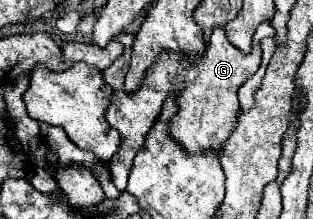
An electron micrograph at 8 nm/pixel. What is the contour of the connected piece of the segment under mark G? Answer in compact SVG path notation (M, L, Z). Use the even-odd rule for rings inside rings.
M263 21L255 31L253 51L243 53L229 43L229 39L225 35L225 27L215 27L213 35L209 39L209 45L205 47L203 57L187 59L187 55L177 55L175 51L163 51L155 59L155 63L149 67L149 71L145 73L142 85L133 93L127 93L123 83L125 83L125 75L127 75L127 67L129 67L127 63L131 57L131 45L133 45L135 35L121 33L115 37L119 43L123 43L125 51L121 57L117 57L113 61L111 67L107 67L103 71L103 79L113 89L111 105L105 111L105 119L111 127L115 127L121 133L121 147L119 147L117 155L111 159L111 177L113 177L115 187L121 193L125 191L125 183L127 183L127 175L129 175L133 157L141 149L149 129L155 125L155 121L161 113L161 105L169 95L177 95L179 100L179 113L173 117L171 129L169 129L171 137L177 143L181 143L187 151L193 151L193 153L209 149L209 147L219 151L219 147L225 143L225 139L235 129L235 119L237 119L237 109L239 109L237 89L243 81L247 81L259 69L261 39L273 37L273 33L275 31L273 31L271 23Z

